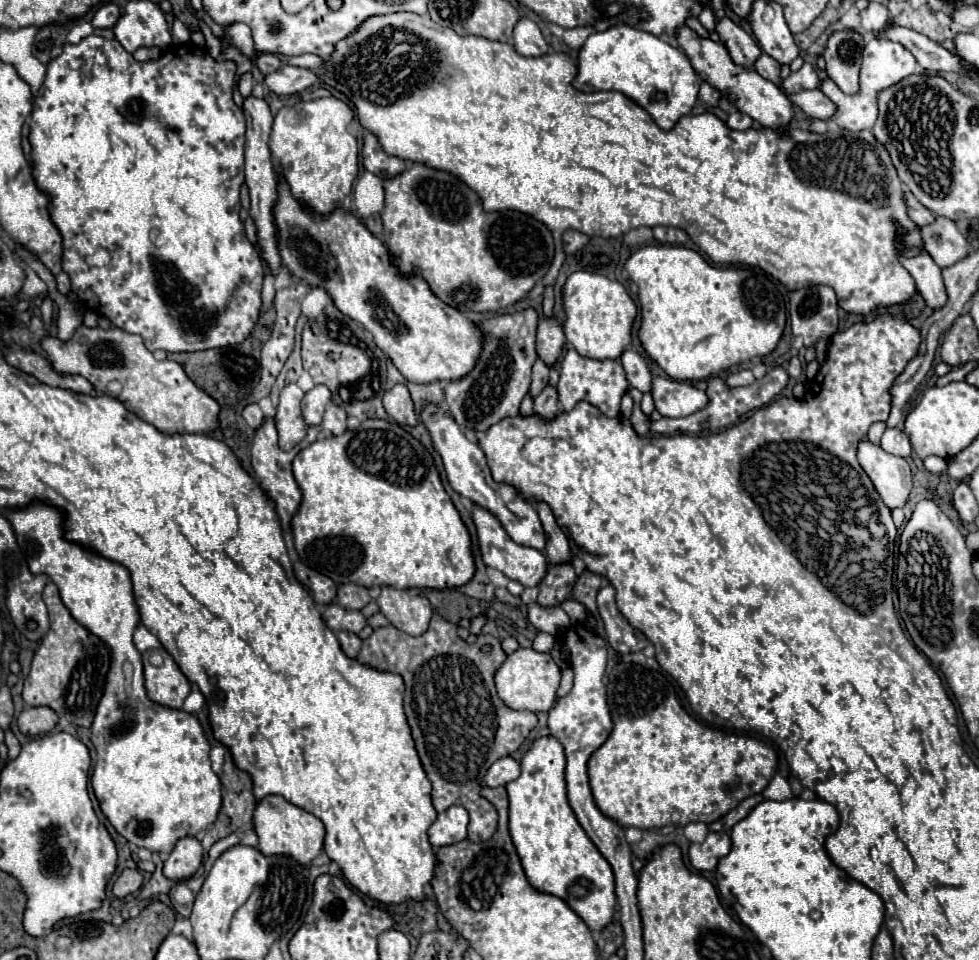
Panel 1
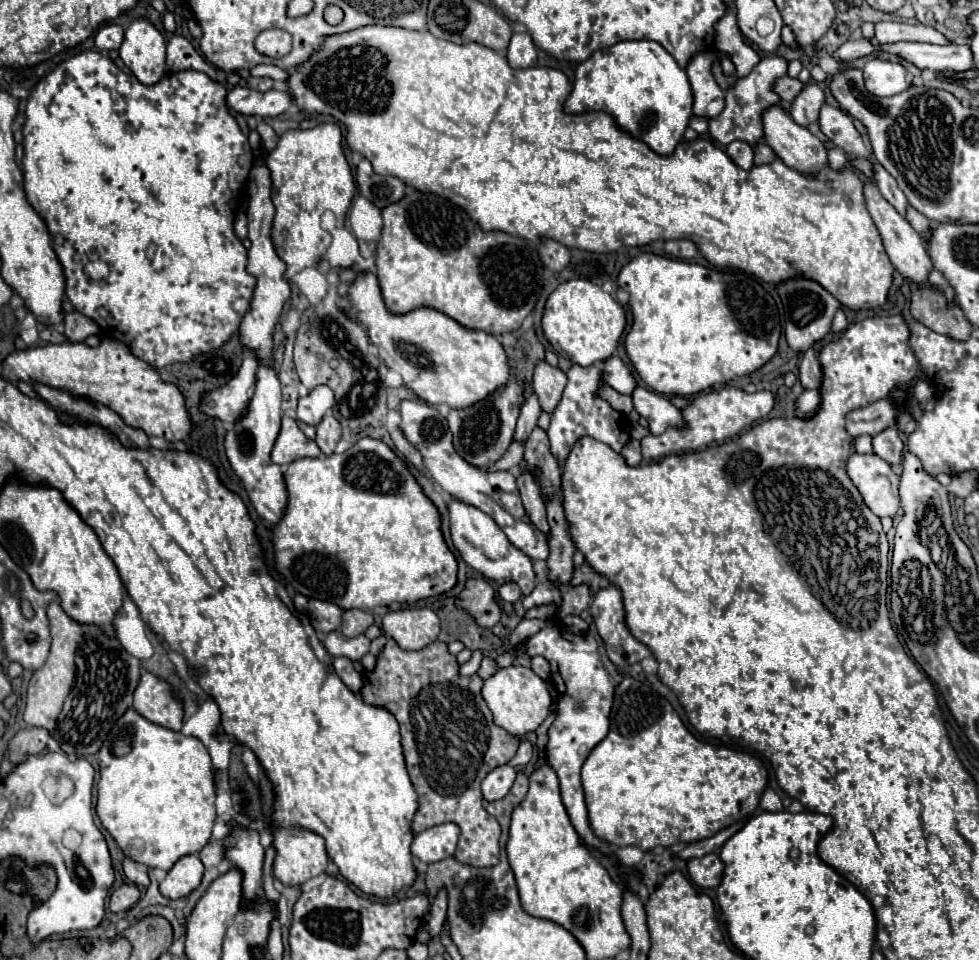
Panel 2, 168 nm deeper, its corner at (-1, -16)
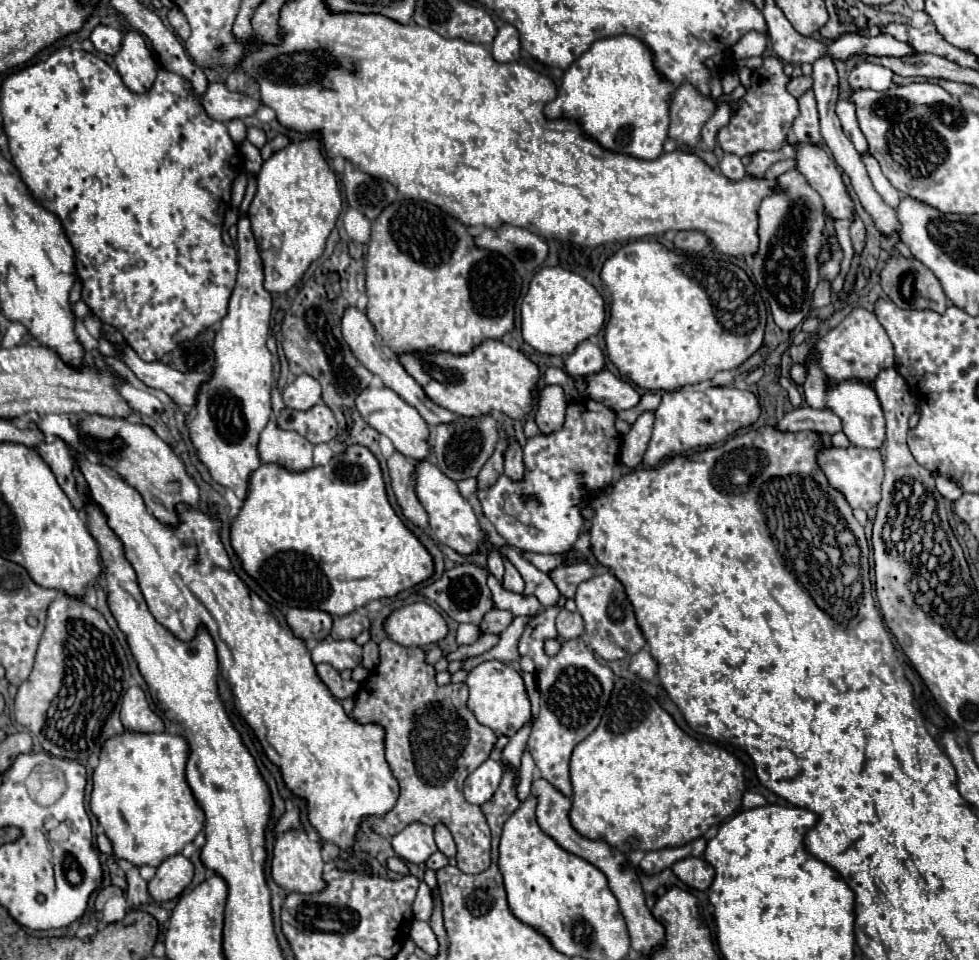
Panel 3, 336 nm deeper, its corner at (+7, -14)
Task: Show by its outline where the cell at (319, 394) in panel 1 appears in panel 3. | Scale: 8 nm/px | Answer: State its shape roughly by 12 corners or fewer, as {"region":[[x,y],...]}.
{"region":[[309,374],[285,386],[283,402],[309,410],[321,402],[321,386]]}

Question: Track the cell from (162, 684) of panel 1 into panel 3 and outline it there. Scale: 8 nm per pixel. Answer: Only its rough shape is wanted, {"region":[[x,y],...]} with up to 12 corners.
{"region":[[139,686],[125,692],[121,722],[129,732],[163,732]]}

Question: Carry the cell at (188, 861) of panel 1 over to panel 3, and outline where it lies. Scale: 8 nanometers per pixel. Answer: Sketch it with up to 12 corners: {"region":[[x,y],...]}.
{"region":[[175,854],[149,880],[155,902],[177,898],[193,880],[193,864]]}

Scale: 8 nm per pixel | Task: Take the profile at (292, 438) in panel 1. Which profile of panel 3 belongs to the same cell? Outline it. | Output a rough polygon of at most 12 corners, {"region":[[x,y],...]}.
{"region":[[273,420],[257,450],[265,464],[291,472],[313,466],[313,444]]}

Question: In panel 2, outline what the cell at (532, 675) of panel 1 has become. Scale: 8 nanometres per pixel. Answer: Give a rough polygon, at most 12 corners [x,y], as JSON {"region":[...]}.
{"region":[[507,666],[485,680],[497,726],[535,732],[549,716],[551,682]]}

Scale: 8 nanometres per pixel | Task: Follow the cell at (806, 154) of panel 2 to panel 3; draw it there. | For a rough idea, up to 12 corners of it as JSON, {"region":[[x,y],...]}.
{"region":[[795,142],[797,170],[821,194],[845,252],[833,300],[851,264],[855,202],[823,148]]}

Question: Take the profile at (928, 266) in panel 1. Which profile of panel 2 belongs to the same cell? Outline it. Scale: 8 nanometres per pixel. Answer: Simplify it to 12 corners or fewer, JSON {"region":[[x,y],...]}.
{"region":[[865,180],[867,210],[895,270],[927,284],[933,260],[911,224]]}

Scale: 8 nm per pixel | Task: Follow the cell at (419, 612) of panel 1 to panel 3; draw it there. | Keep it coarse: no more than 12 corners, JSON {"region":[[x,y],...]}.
{"region":[[427,602],[395,610],[383,628],[397,644],[437,644],[449,632]]}

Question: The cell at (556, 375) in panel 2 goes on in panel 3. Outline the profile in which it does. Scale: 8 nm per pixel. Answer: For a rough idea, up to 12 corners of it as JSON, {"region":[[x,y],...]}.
{"region":[[561,386],[539,394],[535,422],[541,434],[561,430],[567,400]]}

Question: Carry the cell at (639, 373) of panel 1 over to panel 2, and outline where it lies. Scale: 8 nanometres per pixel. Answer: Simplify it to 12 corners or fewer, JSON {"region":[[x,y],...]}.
{"region":[[619,356],[605,362],[603,380],[619,394],[637,388],[631,370]]}

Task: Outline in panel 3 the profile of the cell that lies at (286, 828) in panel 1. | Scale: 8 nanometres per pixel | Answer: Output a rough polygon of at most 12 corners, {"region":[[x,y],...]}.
{"region":[[303,830],[275,840],[271,876],[299,894],[325,888],[321,844]]}

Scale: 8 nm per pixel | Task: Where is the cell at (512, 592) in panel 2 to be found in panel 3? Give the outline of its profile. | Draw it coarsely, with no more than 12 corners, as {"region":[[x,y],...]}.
{"region":[[497,550],[487,554],[487,568],[501,582],[503,558]]}

